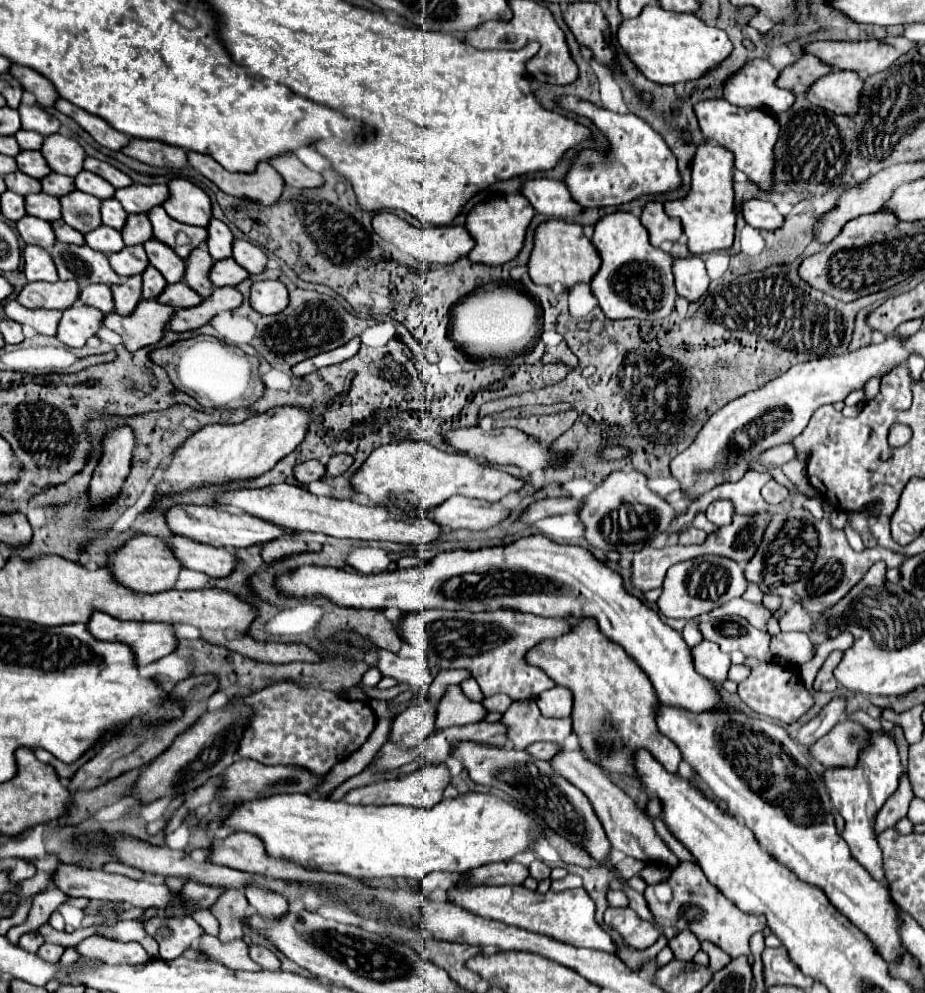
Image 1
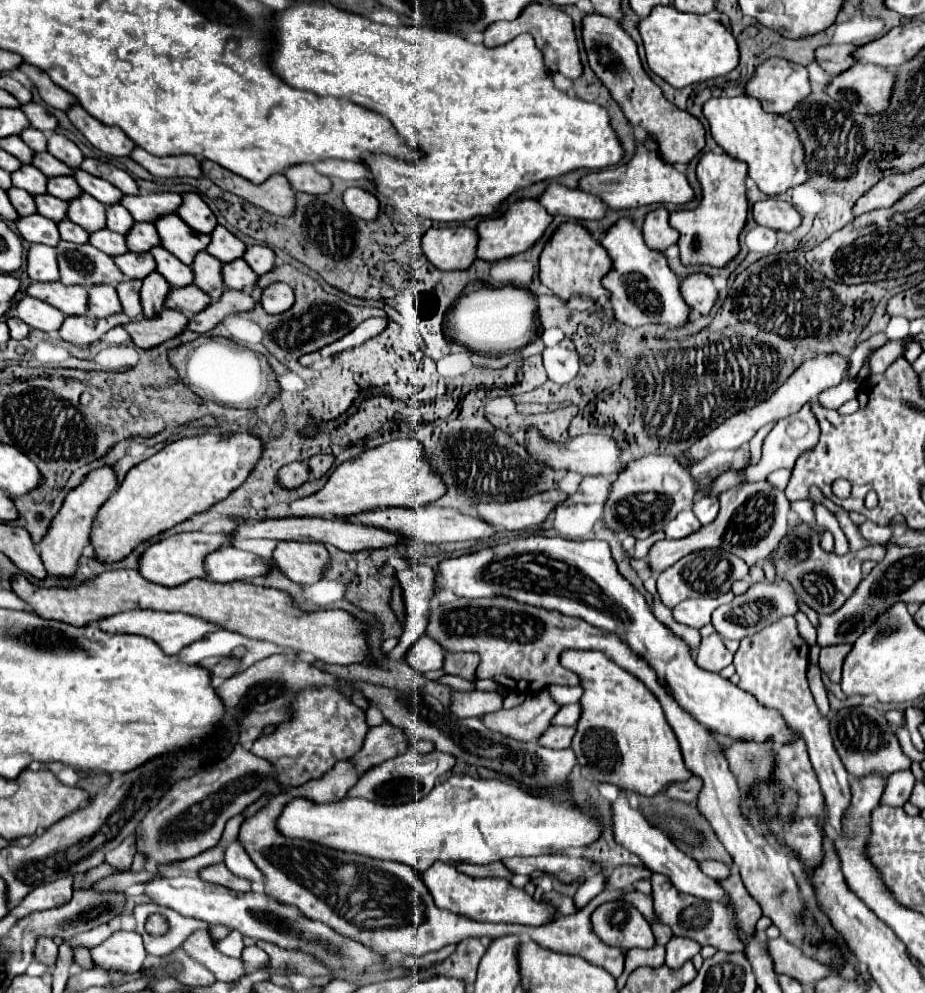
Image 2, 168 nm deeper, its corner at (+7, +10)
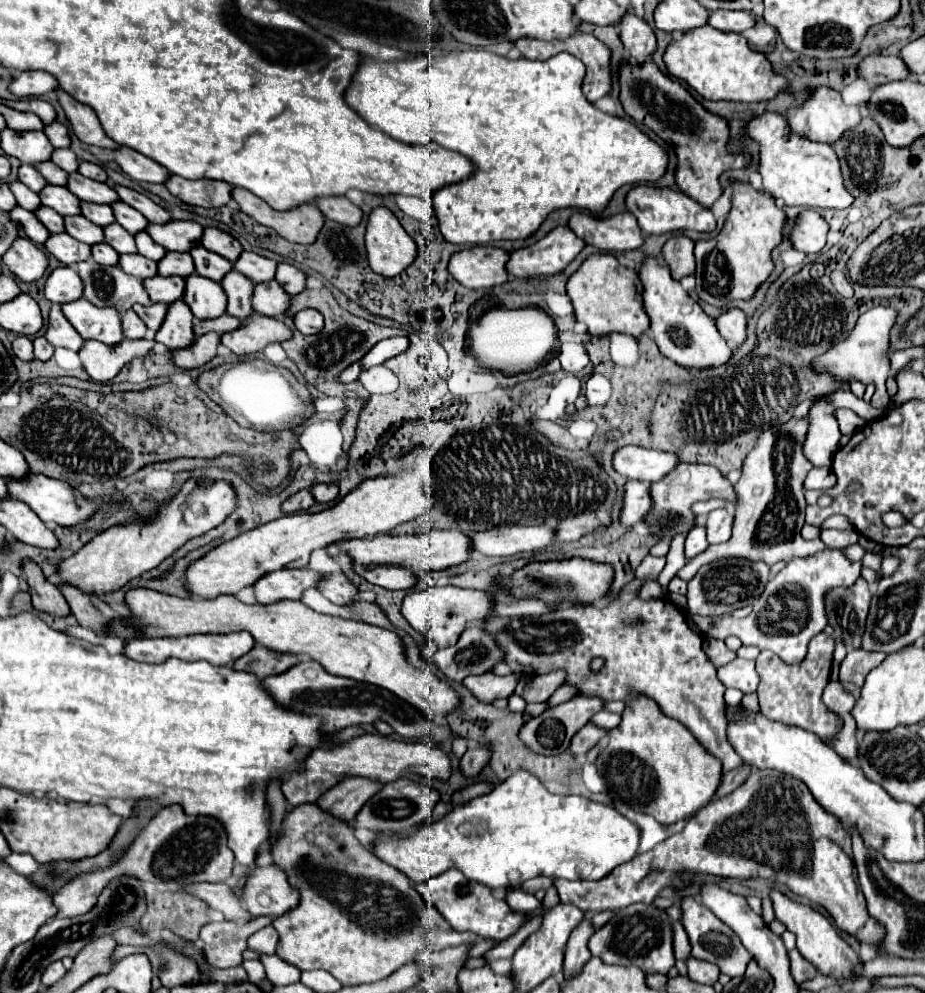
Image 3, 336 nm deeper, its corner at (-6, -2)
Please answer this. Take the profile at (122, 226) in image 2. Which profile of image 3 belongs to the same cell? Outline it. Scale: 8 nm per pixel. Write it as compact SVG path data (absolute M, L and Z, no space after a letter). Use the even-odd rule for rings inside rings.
M139 231L135 235L135 243L137 243L137 253L141 253L143 257L151 259L151 261L159 261L165 255L165 249L157 243L153 243L153 239L149 239L149 235L145 231Z

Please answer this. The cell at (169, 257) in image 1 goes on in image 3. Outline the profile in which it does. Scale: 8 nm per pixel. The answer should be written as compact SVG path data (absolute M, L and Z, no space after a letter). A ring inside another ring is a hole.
M193 273L189 279L185 279L183 301L191 307L197 319L213 319L225 313L227 295L217 281Z

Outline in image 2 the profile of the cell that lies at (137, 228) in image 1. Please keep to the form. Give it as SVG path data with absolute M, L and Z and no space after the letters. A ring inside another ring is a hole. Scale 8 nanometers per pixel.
M134 223L132 235L126 235L126 243L134 253L148 253L152 247L160 247L160 235L152 223Z

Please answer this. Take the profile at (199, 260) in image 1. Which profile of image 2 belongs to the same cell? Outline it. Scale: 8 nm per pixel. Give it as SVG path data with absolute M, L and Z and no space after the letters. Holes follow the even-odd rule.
M202 251L200 255L196 255L192 263L192 271L194 271L194 285L200 287L204 293L208 293L212 301L218 301L226 291L222 279L222 263L216 257Z

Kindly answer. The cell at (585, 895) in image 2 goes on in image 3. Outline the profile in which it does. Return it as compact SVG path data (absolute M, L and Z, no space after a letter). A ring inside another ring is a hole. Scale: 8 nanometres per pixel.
M585 915L585 919L577 925L577 929L571 933L571 937L567 941L565 965L563 965L567 971L567 977L573 975L591 957L591 951L587 949L587 941L593 933L595 933L595 929L591 927L591 919L589 919L589 915Z

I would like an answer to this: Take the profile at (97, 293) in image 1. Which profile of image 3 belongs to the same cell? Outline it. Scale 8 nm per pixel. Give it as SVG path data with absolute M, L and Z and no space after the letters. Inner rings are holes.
M133 309L125 311L125 315L121 315L121 327L125 331L125 337L127 339L141 339L145 337L145 323L141 323L141 319L137 317L137 313Z

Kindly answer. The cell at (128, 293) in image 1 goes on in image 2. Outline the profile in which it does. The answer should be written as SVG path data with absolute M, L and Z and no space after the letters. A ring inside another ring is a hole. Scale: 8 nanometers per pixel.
M130 279L130 281L124 281L116 287L118 291L118 297L122 301L122 307L124 307L124 313L128 317L136 317L142 313L142 305L140 305L140 287L142 283L136 281L136 279Z

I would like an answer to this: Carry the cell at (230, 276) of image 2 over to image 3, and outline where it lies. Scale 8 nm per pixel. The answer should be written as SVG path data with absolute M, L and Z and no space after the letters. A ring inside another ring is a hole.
M273 279L269 283L257 283L253 291L253 309L261 315L279 317L289 307L289 293Z

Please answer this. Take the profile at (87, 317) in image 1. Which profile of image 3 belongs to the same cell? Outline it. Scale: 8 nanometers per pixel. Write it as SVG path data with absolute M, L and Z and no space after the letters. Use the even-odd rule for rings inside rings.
M87 339L79 351L81 363L93 381L105 383L113 379L123 365L127 365L133 357L145 357L153 349L155 341L149 339L123 339L121 343L109 347L105 343L97 343Z

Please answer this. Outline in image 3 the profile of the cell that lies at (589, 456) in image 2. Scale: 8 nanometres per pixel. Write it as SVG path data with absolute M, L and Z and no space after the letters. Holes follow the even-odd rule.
M625 445L613 455L613 469L627 477L645 483L655 483L677 465L677 457L663 451Z

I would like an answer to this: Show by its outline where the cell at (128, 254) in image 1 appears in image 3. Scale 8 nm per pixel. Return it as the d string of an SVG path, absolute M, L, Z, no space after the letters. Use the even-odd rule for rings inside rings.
M153 275L153 279L145 279L143 281L143 287L145 291L149 293L151 301L161 301L161 303L173 303L177 299L181 299L183 295L183 287L185 287L185 281L177 275L173 277L161 277L161 275Z

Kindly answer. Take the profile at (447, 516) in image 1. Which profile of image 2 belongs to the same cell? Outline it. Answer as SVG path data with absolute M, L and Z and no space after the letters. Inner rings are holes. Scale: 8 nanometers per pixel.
M548 491L544 495L534 495L532 499L520 499L516 503L478 505L478 515L488 519L488 523L496 523L500 529L518 531L544 523L558 503L566 499L568 495L562 491Z

